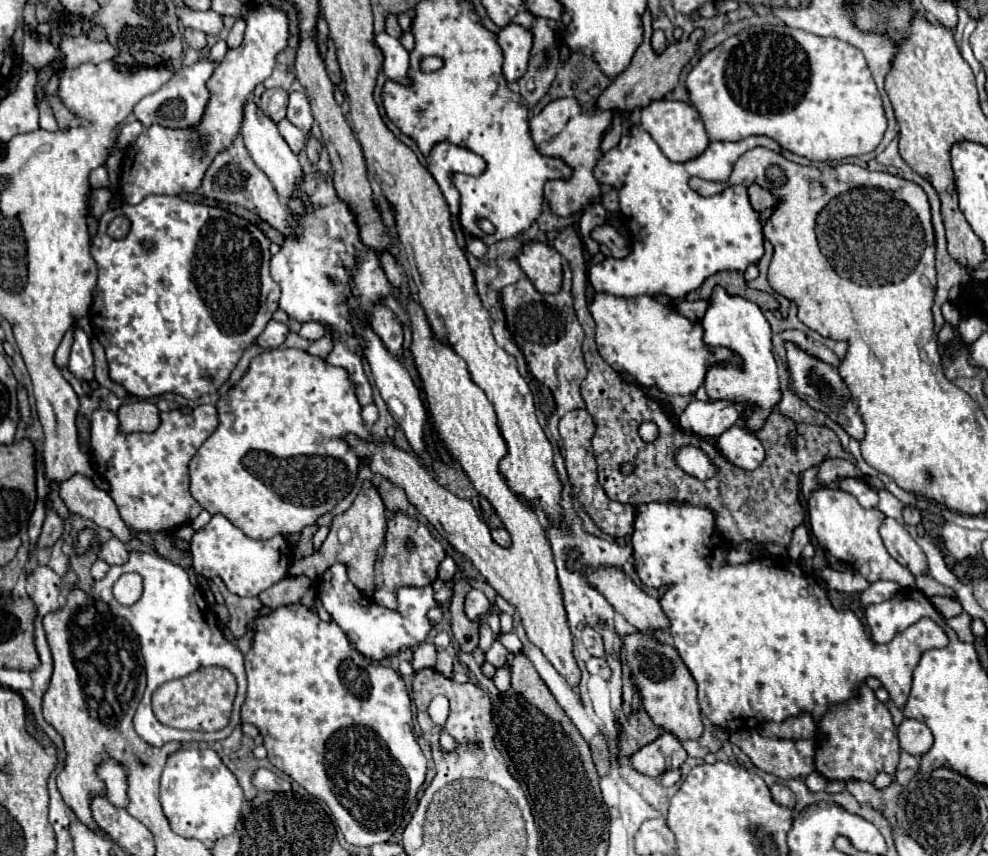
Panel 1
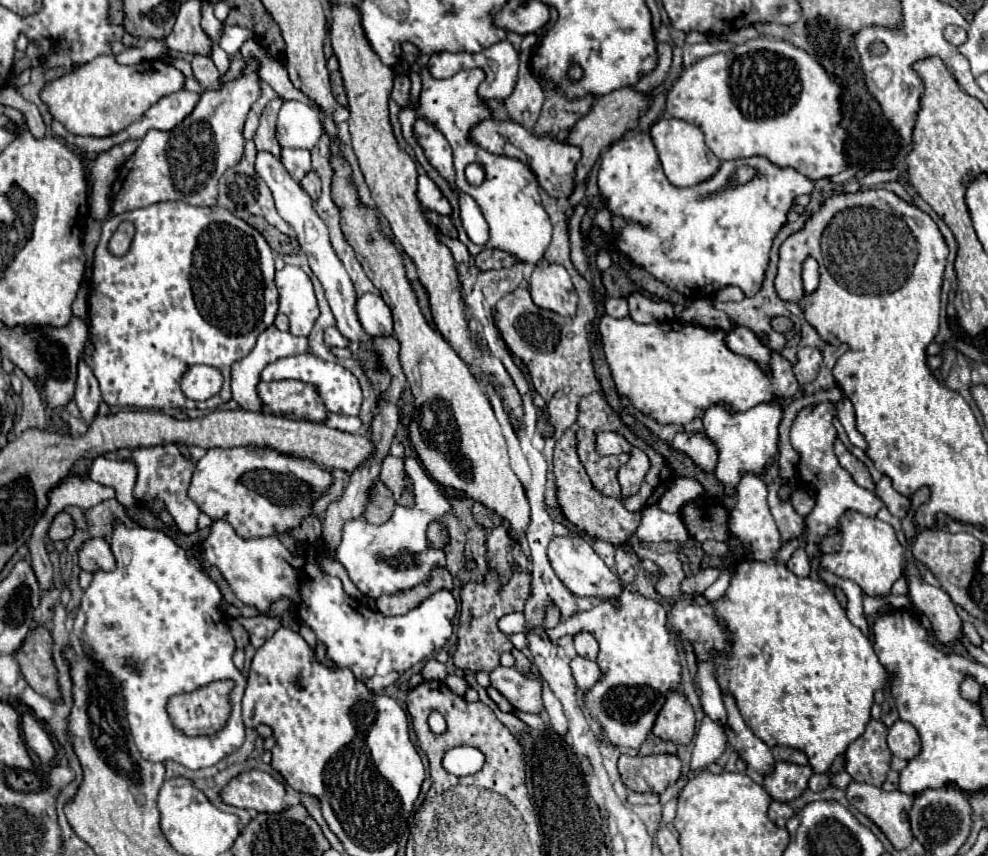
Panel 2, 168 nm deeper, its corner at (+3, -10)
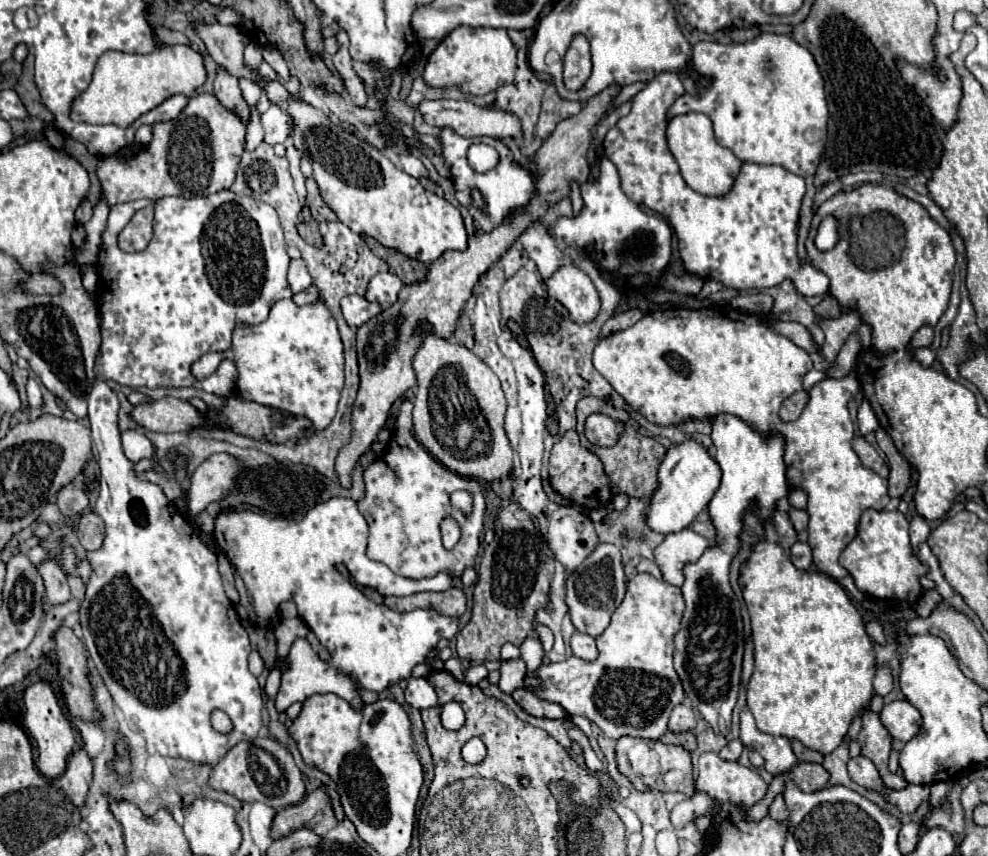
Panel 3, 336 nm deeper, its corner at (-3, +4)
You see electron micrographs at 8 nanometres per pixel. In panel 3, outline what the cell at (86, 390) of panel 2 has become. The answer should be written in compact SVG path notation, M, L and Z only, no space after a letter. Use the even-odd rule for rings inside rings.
M96 379L94 389L88 397L88 419L90 419L90 427L92 427L92 441L94 441L98 453L100 453L98 463L100 463L100 471L102 471L102 475L100 475L100 495L98 495L94 513L104 519L106 537L104 537L104 543L102 543L100 549L86 553L86 559L92 567L92 575L90 575L90 581L86 585L86 599L80 605L80 625L82 625L82 631L84 631L84 643L86 643L86 649L90 653L92 663L96 665L100 677L104 679L104 685L108 687L116 707L122 711L130 729L144 737L150 755L162 755L162 757L174 757L174 759L180 757L180 759L188 759L188 761L194 761L194 763L216 765L228 749L232 749L240 741L256 737L262 729L262 707L264 707L262 689L258 685L258 679L248 669L248 655L250 655L252 647L250 647L250 641L248 641L248 633L244 631L244 627L238 621L234 603L226 597L226 593L222 589L222 579L220 579L220 573L218 573L216 555L200 541L200 537L196 535L192 525L178 513L178 509L172 507L172 503L166 499L162 487L156 485L156 483L150 483L146 479L138 479L138 475L134 471L134 463L126 459L126 455L122 451L122 443L120 443L118 409L120 409L120 403L118 403L116 393L102 379ZM214 709L224 711L232 719L232 723L234 723L232 735L222 735L222 733L212 729L210 713Z

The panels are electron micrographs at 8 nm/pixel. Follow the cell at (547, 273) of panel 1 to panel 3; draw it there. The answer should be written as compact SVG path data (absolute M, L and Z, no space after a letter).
M564 265L560 267L548 281L546 281L548 293L560 301L568 313L570 319L578 325L586 325L596 319L600 311L600 297L586 273L582 273L576 265Z

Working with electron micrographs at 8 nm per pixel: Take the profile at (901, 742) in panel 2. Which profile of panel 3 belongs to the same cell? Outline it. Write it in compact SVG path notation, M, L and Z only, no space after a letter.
M892 701L880 711L880 721L894 739L910 741L920 729L920 713L908 701Z

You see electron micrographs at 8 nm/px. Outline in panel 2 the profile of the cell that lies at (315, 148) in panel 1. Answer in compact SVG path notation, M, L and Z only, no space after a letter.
M314 169L306 173L306 177L300 181L300 185L304 187L304 191L306 191L314 201L318 199L318 195L320 195L320 177L318 177L318 173L316 173Z

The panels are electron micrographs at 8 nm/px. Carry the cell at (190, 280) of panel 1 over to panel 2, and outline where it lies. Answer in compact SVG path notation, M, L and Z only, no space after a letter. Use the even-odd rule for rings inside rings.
M166 201L114 215L102 223L88 291L88 319L94 343L94 355L88 359L88 365L100 383L102 401L110 407L214 409L230 401L232 363L254 349L256 339L274 323L276 313L278 291L274 283L274 253L256 229L228 209L192 207L182 201ZM122 221L132 221L136 235L130 251L116 257L108 251L108 239ZM196 363L216 367L224 375L222 391L202 403L188 399L180 391L182 373Z

